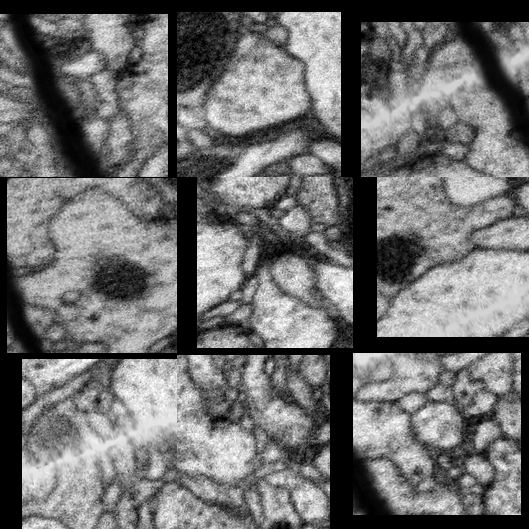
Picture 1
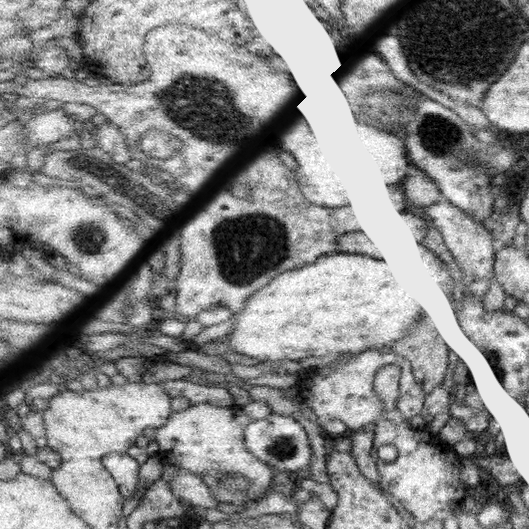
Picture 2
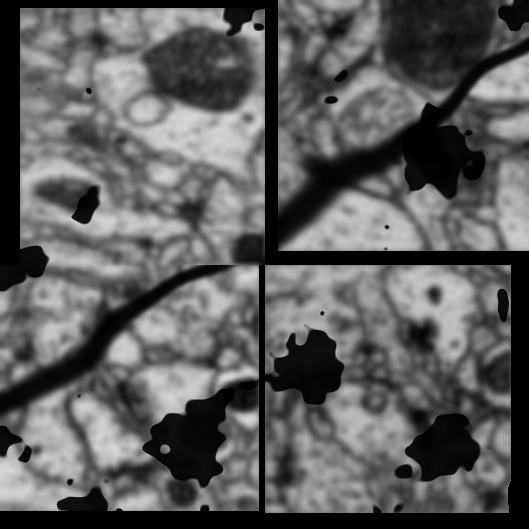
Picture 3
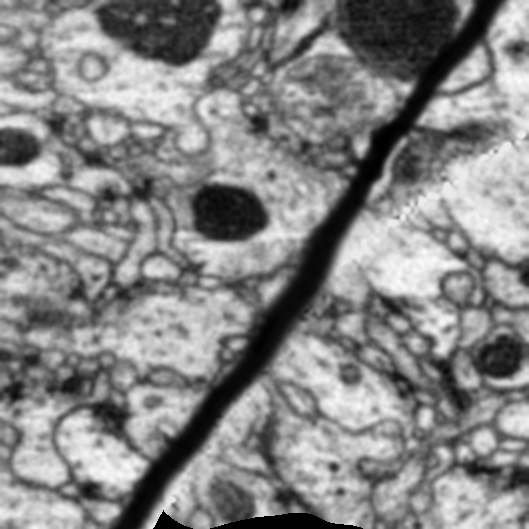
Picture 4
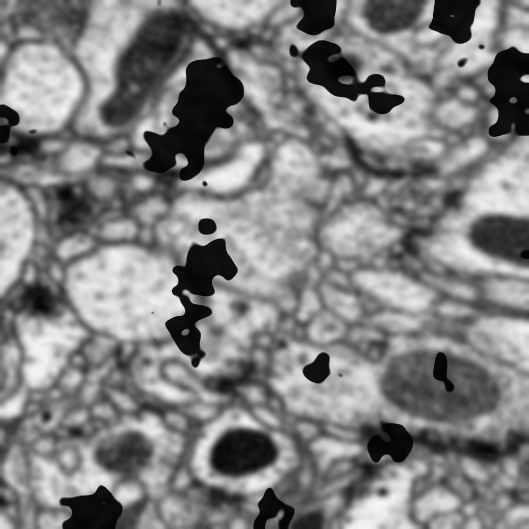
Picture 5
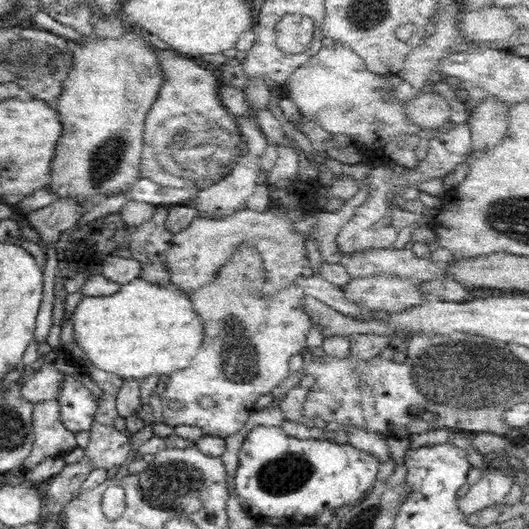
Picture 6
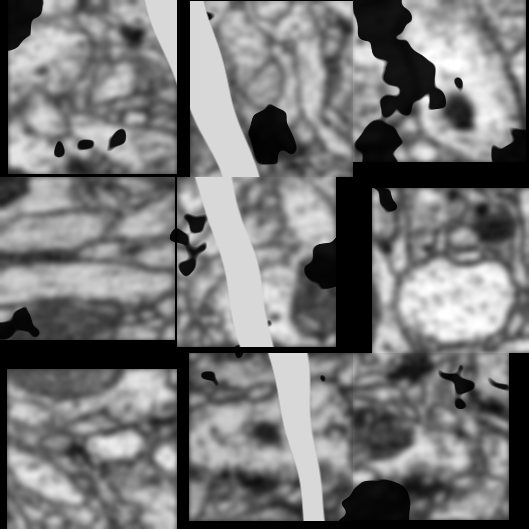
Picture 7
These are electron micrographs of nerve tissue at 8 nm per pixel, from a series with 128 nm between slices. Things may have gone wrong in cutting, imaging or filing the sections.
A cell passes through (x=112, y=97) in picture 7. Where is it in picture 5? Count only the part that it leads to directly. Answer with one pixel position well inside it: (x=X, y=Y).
(x=452, y=114)

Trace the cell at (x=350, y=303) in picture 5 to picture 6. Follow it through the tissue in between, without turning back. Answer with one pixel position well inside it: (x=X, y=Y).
(x=325, y=293)

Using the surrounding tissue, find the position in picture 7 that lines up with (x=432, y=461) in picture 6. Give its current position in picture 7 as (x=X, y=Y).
(x=113, y=450)

